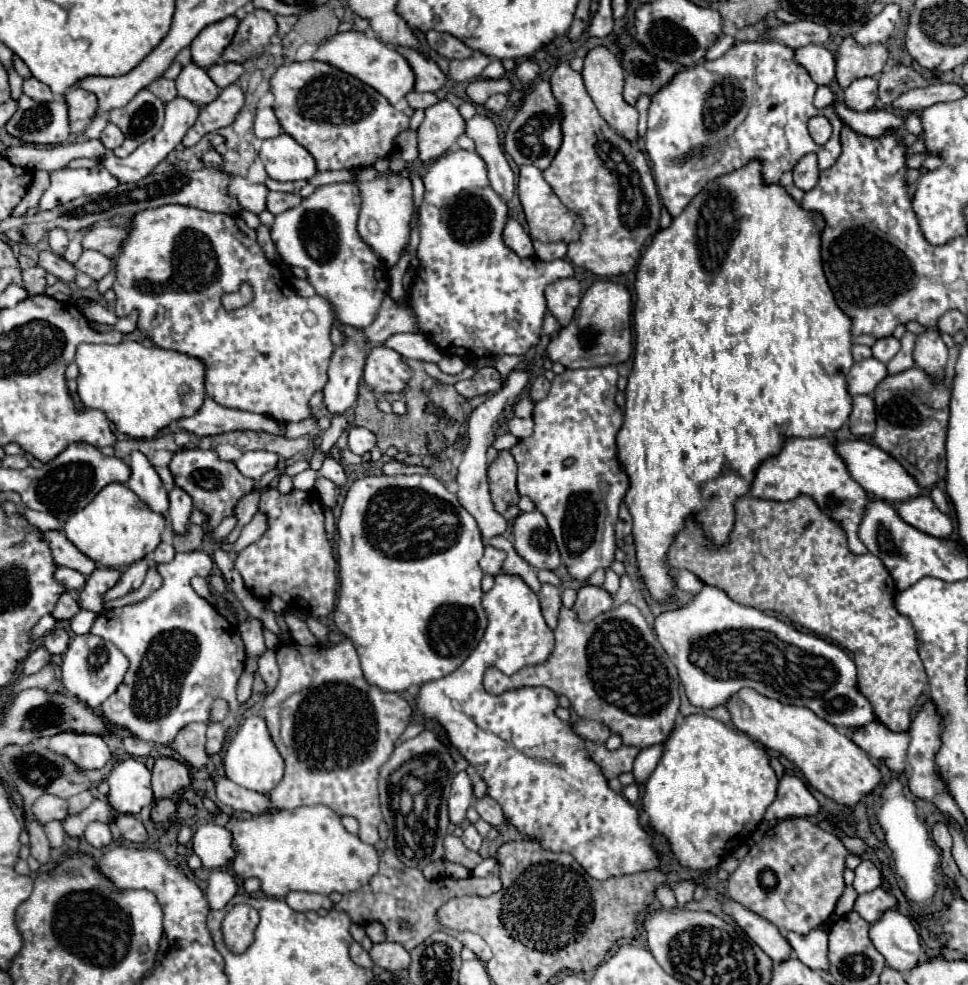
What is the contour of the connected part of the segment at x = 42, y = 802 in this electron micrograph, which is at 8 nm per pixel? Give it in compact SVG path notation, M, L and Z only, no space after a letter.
M43 794L43 798L37 798L31 812L41 824L47 824L51 820L65 820L65 816L69 814L67 800L53 794Z

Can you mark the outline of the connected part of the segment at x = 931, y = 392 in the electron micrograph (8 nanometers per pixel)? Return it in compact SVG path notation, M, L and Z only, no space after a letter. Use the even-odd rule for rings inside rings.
M909 368L887 376L873 392L877 404L877 430L873 442L891 454L917 482L931 490L947 474L945 436L949 422L951 388L945 380L935 380L921 368Z

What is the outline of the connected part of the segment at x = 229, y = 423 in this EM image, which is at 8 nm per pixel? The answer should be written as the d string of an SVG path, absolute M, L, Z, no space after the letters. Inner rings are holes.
M205 398L205 404L195 416L181 418L179 426L197 434L197 436L213 436L223 432L237 432L237 430L251 430L251 432L265 432L271 436L283 436L285 426L273 420L267 414L255 414L245 410L233 410L219 406L213 398Z

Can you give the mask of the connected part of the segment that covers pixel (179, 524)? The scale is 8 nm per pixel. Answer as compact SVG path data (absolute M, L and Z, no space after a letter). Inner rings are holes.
M173 488L169 492L169 520L175 534L187 534L191 510L193 510L191 496L181 488Z

